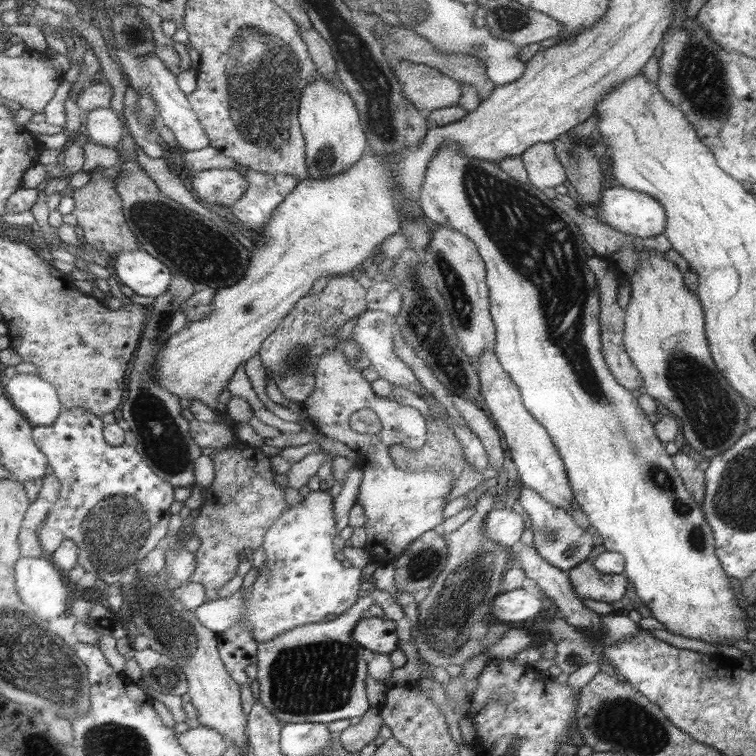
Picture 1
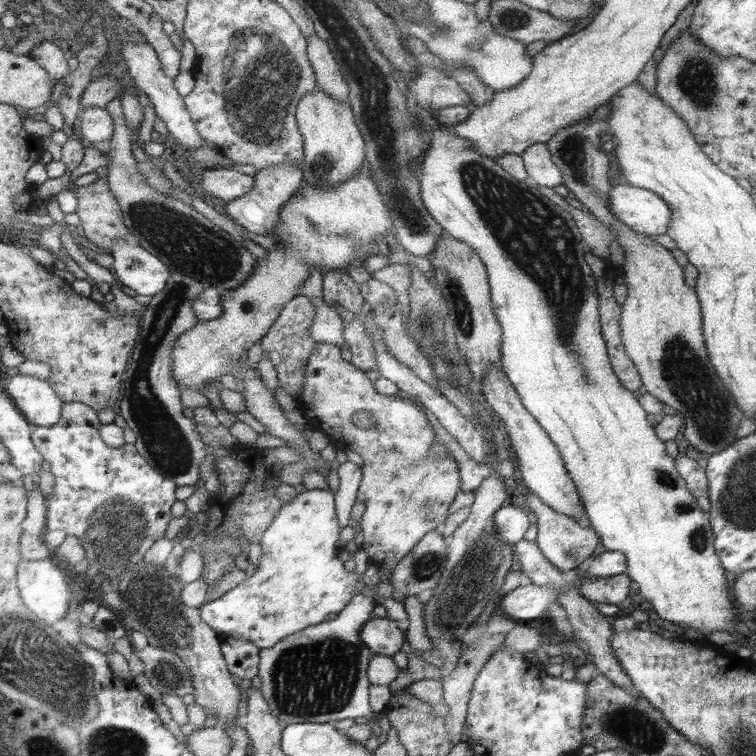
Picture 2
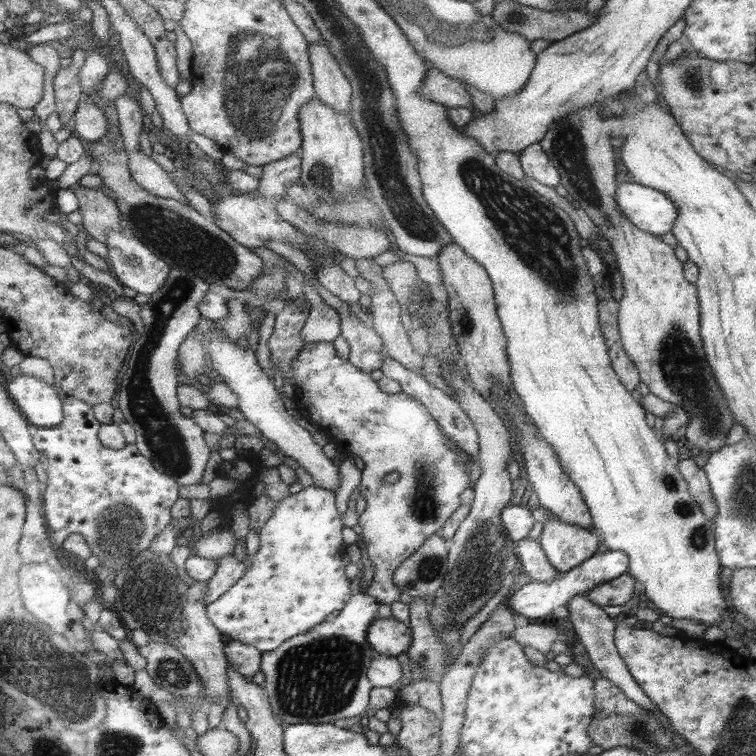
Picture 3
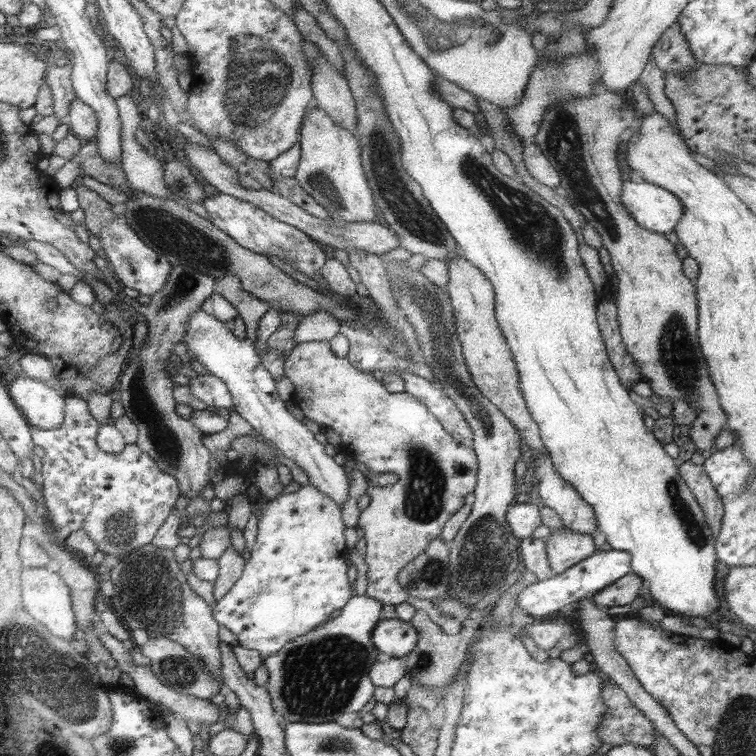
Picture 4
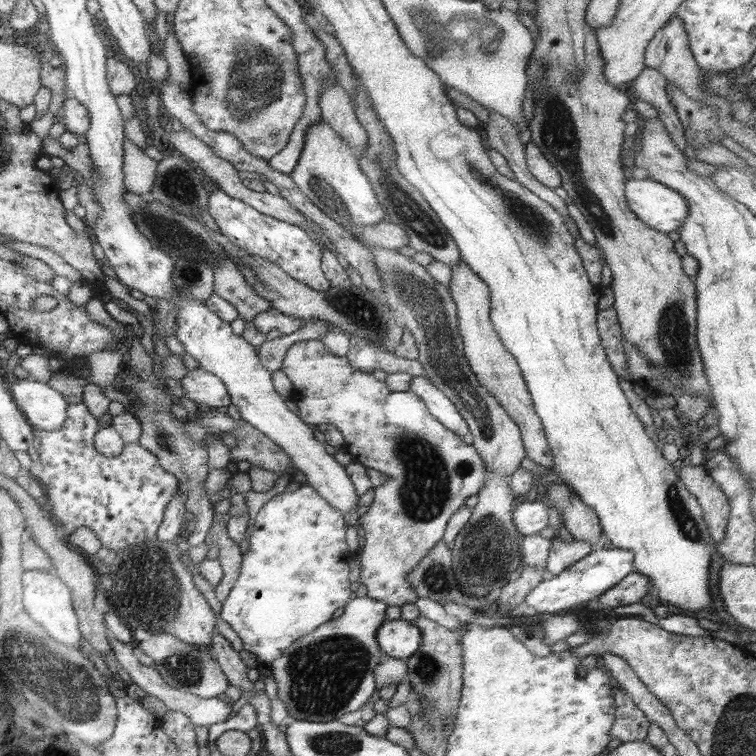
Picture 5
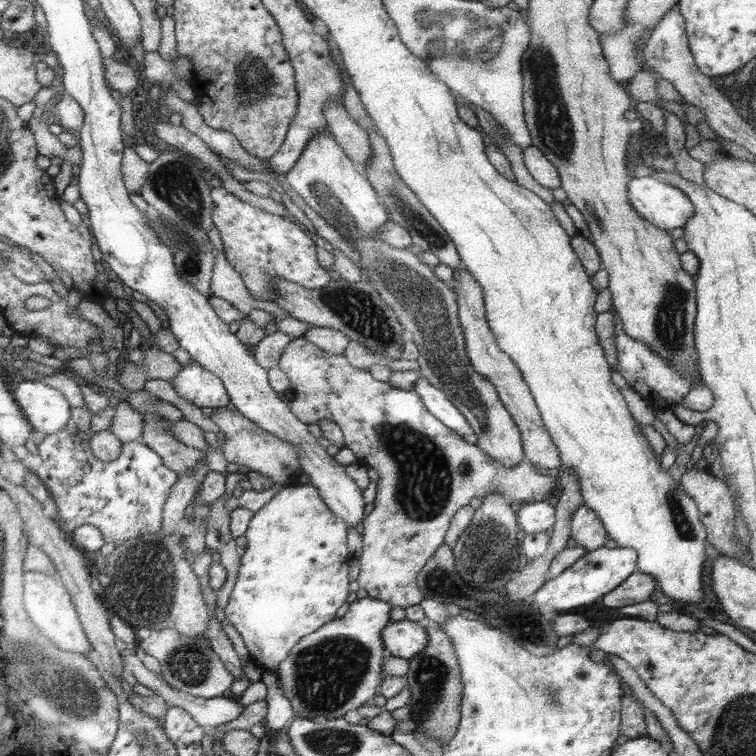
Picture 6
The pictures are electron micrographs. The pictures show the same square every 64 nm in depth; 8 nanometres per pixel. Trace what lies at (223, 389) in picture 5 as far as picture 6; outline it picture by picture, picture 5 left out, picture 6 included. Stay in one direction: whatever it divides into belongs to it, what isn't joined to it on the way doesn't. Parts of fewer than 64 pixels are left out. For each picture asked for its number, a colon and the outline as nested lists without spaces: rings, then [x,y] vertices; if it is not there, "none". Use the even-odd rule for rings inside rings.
6: [[[191,360],[191,364],[187,366],[181,366],[181,372],[175,374],[171,386],[175,388],[179,398],[191,402],[199,410],[201,408],[217,410],[233,402],[225,386],[225,380],[221,380],[221,376],[203,368],[195,360]]]

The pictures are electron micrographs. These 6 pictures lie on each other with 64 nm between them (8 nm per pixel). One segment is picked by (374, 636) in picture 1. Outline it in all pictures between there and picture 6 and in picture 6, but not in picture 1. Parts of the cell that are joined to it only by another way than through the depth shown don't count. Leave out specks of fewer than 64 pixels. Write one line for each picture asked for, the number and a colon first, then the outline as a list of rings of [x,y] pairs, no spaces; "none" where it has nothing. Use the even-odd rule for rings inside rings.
2: [[[391,618],[369,620],[363,630],[363,642],[373,654],[393,658],[409,644],[409,630],[403,630],[401,624]]]
3: [[[397,618],[377,620],[373,628],[369,628],[369,644],[379,656],[397,658],[401,654],[409,654],[413,640],[413,628]]]
4: [[[383,620],[373,634],[373,644],[385,658],[409,658],[419,644],[419,630],[405,620]]]
5: [[[395,620],[381,626],[381,650],[397,660],[411,660],[423,648],[421,628],[409,620]]]
6: [[[391,622],[389,628],[385,628],[385,650],[389,650],[393,658],[403,658],[411,662],[429,648],[429,642],[429,630],[419,622]]]

